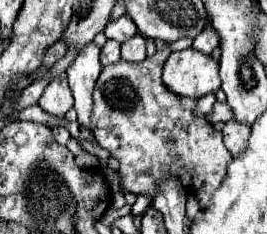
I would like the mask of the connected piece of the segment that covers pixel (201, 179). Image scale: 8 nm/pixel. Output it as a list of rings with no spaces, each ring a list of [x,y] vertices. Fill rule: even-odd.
[[[167,43],[163,51],[157,51],[139,65],[121,59],[115,65],[103,67],[93,91],[91,131],[97,143],[119,159],[125,191],[153,197],[163,177],[179,177],[199,197],[201,207],[205,207],[211,193],[221,185],[233,157],[223,145],[221,133],[193,113],[195,99],[177,97],[163,89],[161,67],[169,53],[171,44]]]

